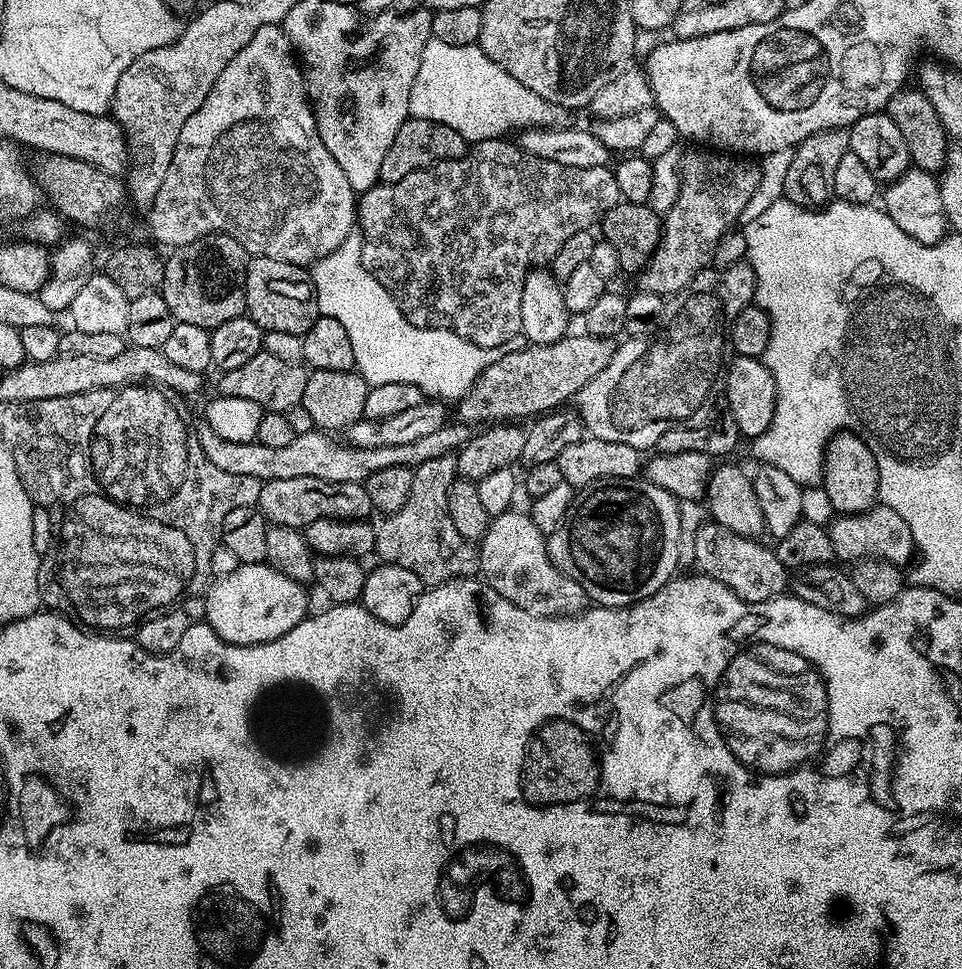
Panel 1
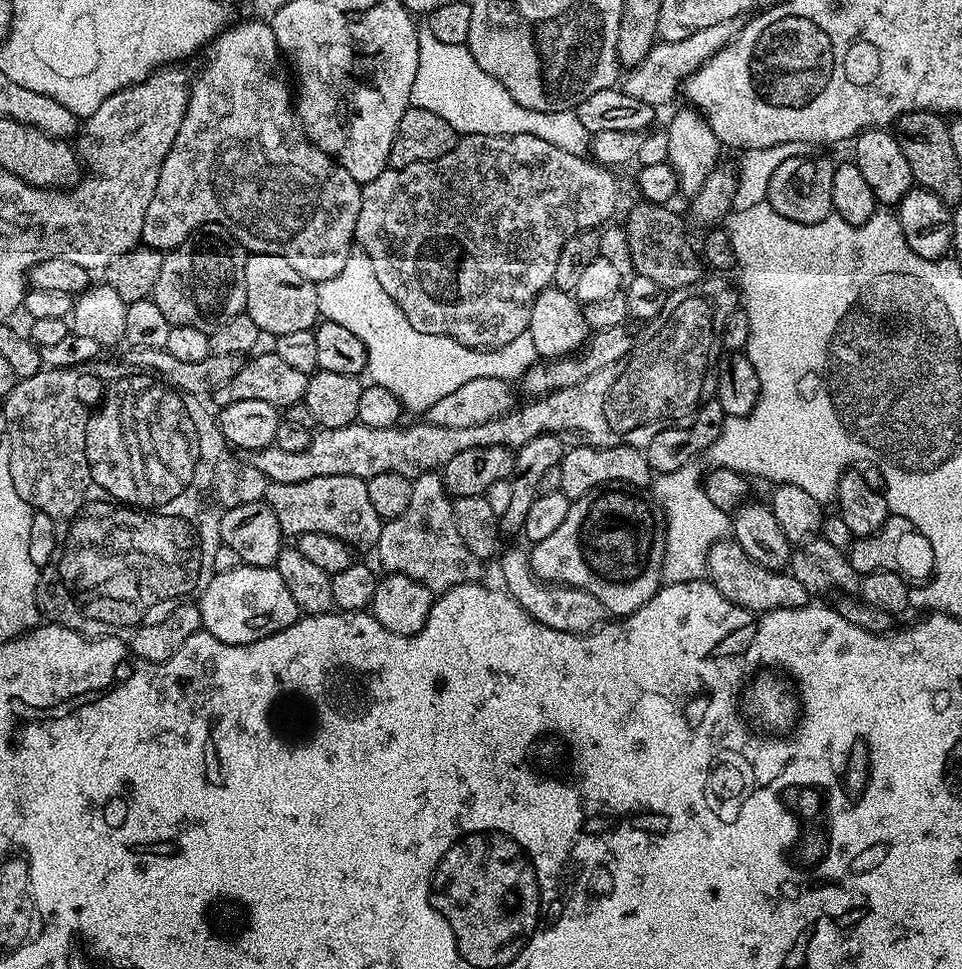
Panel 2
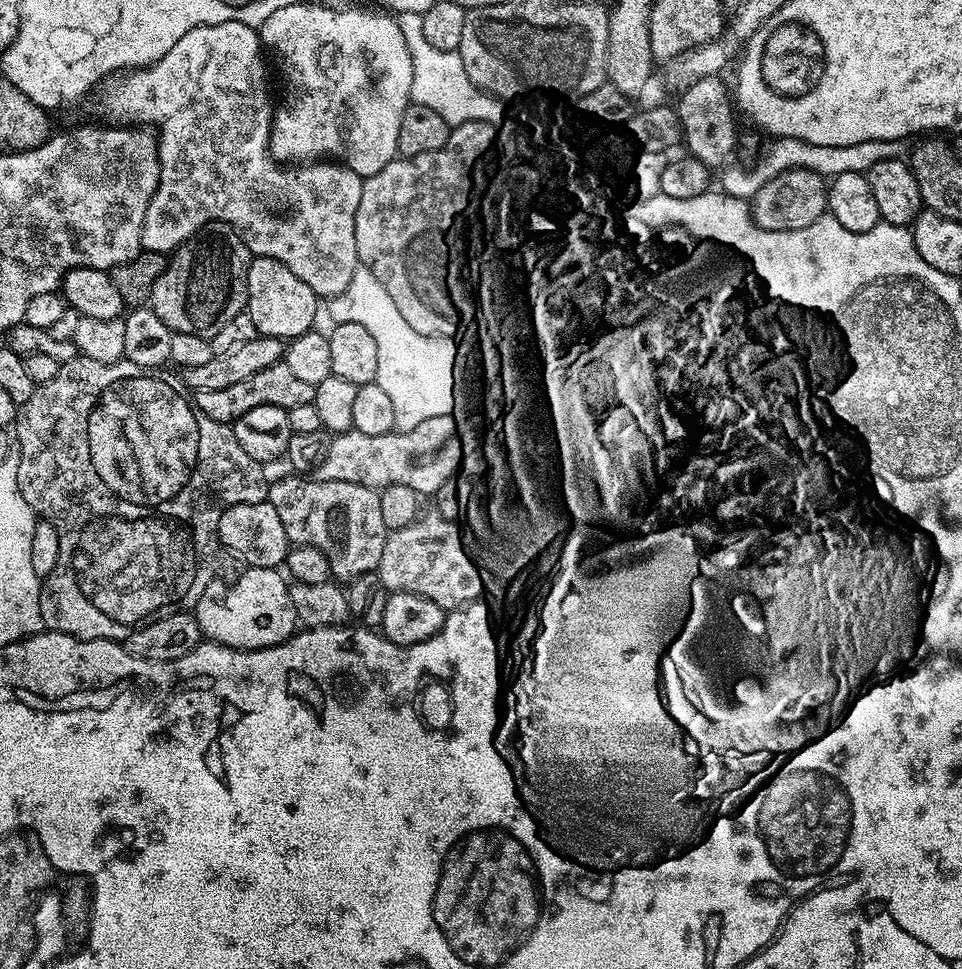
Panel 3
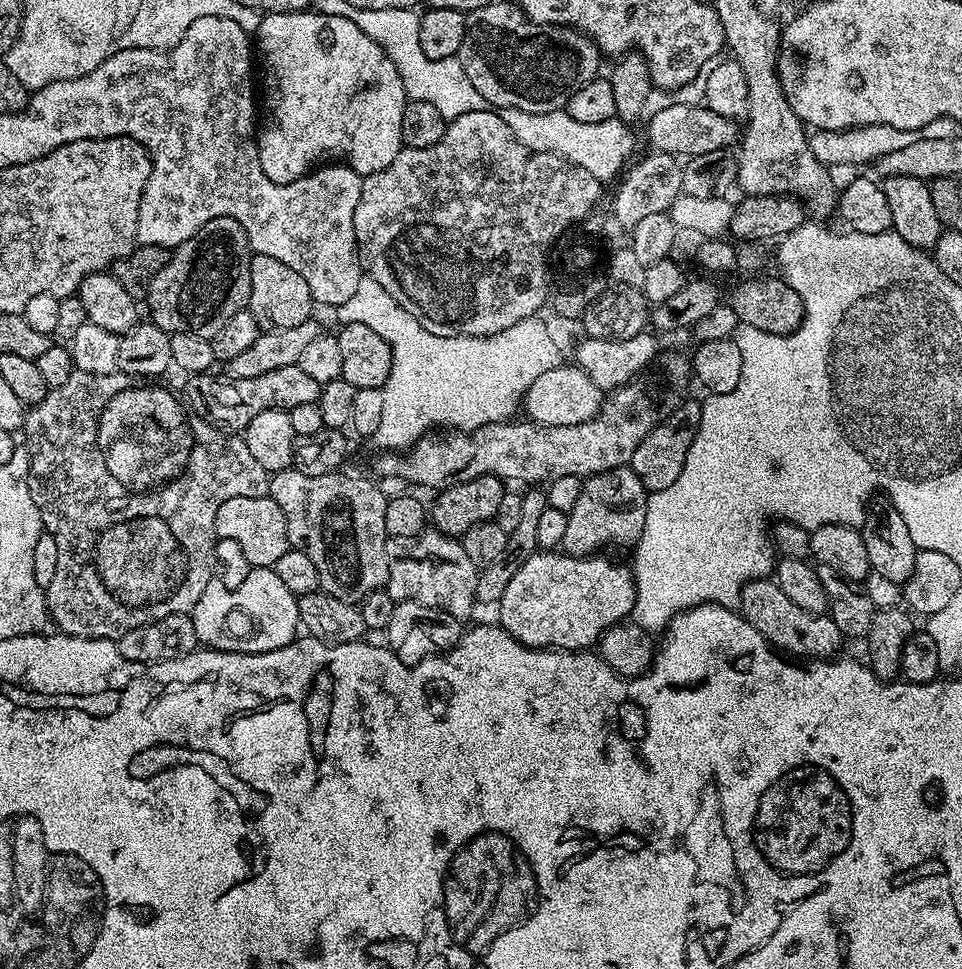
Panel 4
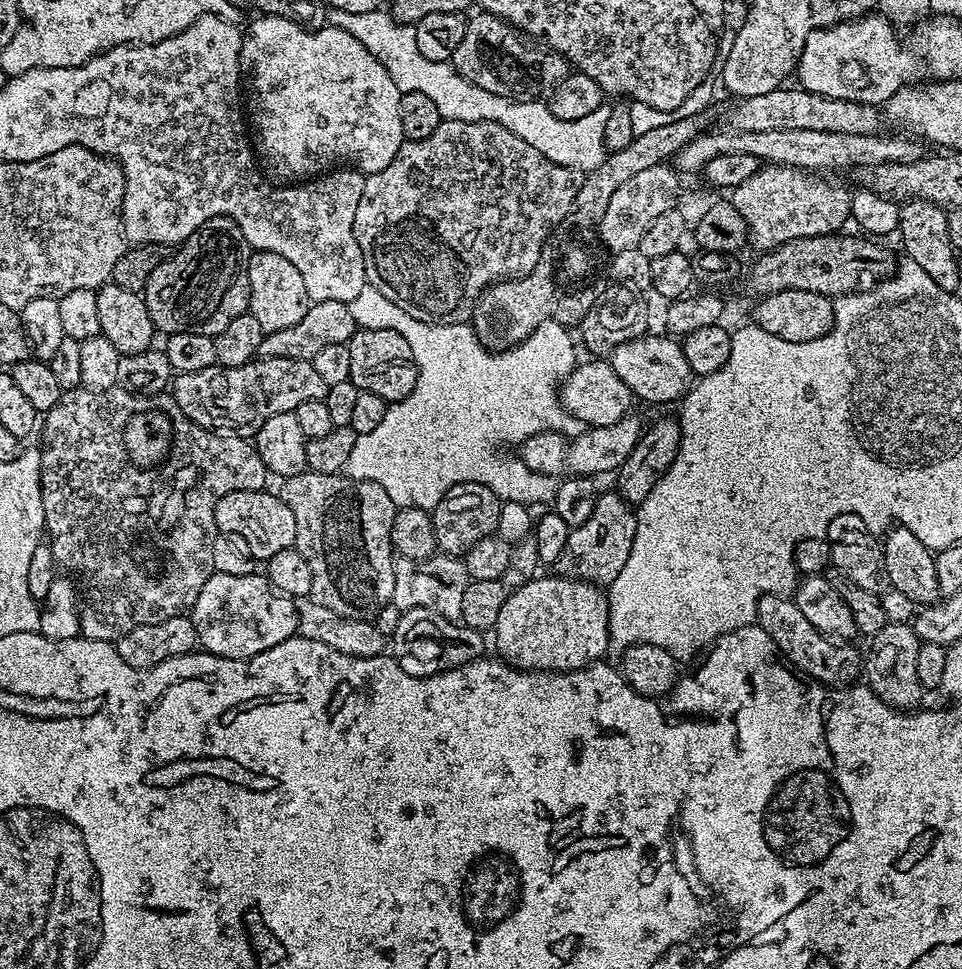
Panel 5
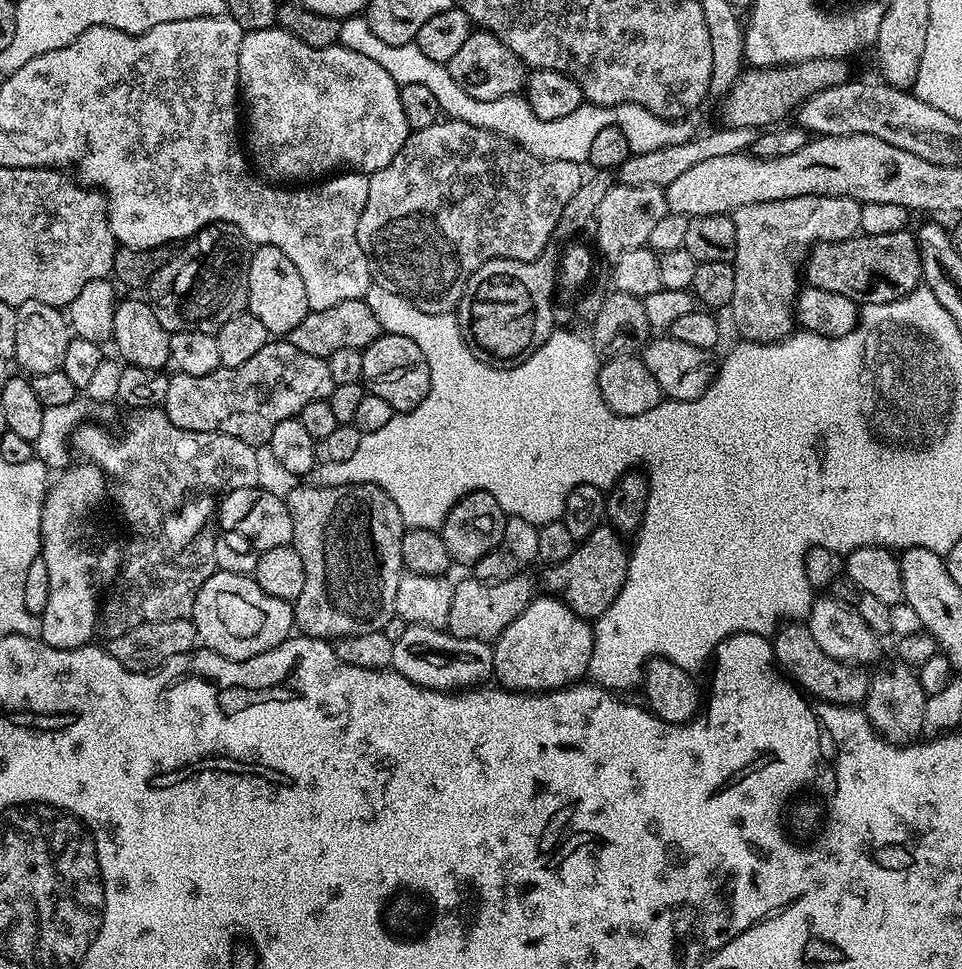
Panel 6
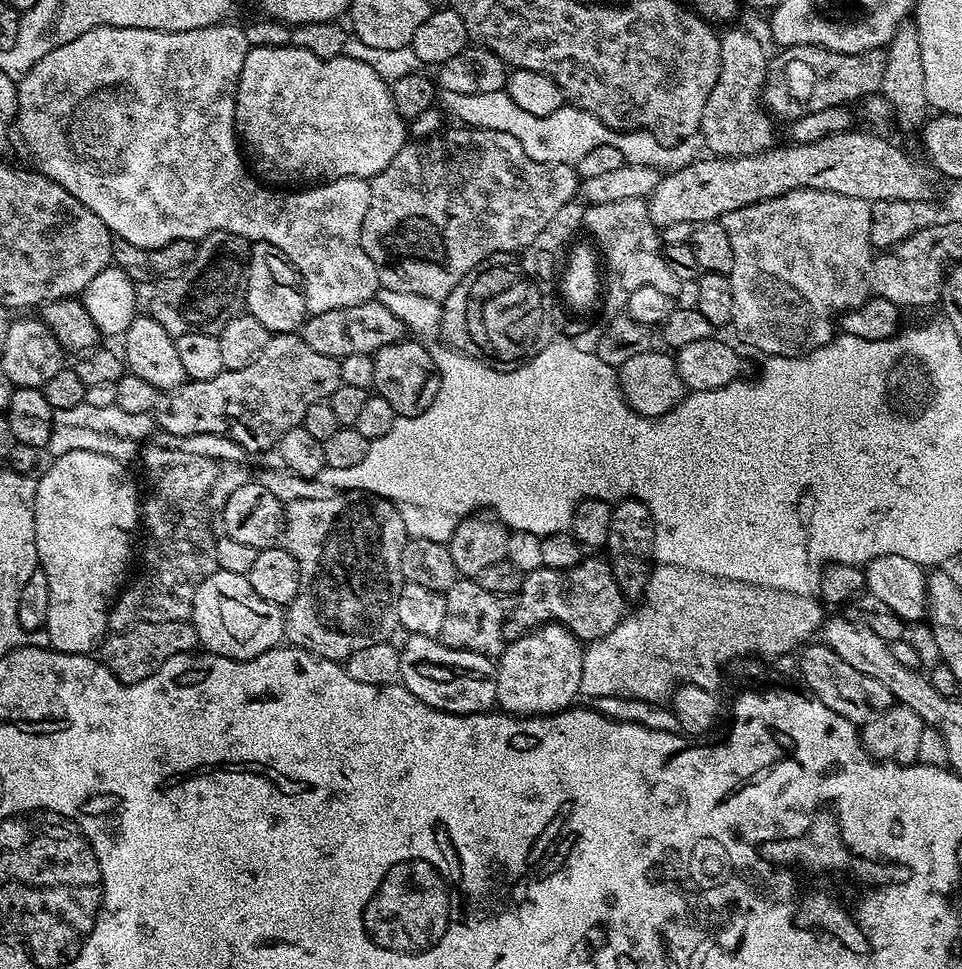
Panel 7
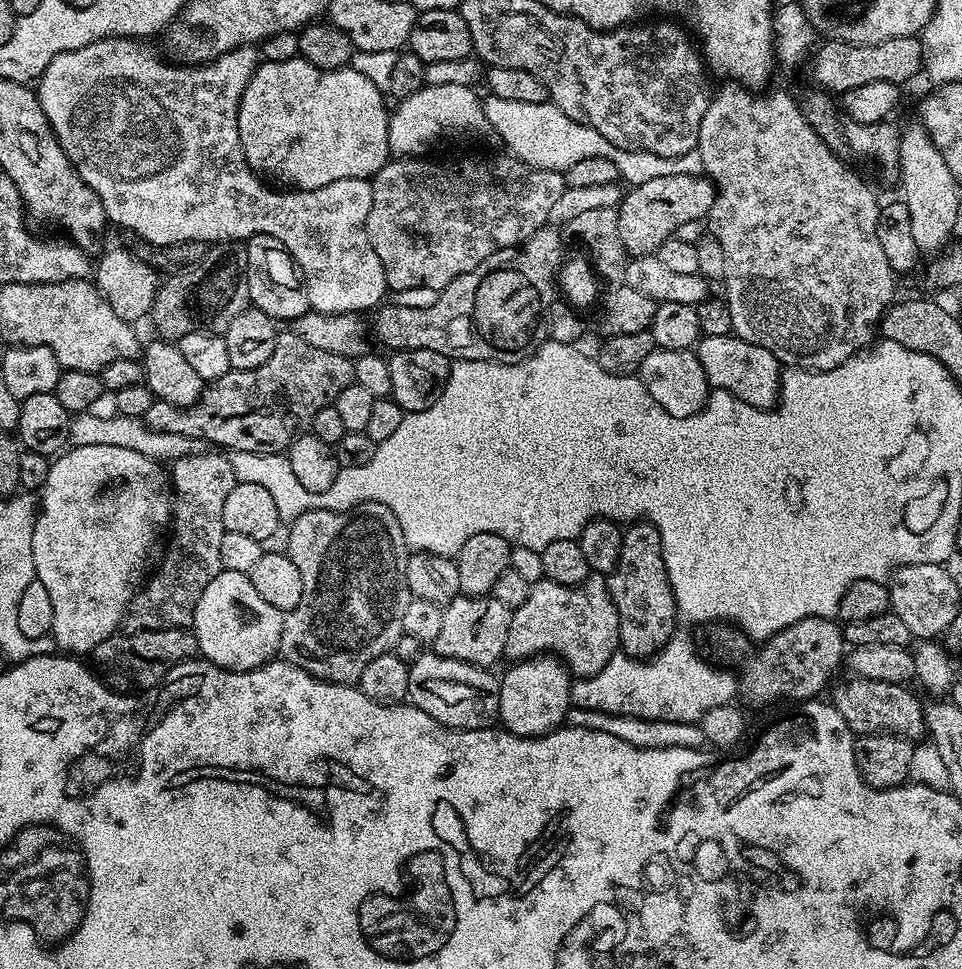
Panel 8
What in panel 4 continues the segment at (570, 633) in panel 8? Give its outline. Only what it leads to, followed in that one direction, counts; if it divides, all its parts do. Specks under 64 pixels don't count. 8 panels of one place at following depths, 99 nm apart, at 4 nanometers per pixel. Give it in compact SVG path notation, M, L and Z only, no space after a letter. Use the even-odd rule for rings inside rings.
M630 466L587 477L574 510L568 512L566 538L562 538L560 548L570 556L591 556L604 550L607 544L641 543L648 524L648 500L650 494Z

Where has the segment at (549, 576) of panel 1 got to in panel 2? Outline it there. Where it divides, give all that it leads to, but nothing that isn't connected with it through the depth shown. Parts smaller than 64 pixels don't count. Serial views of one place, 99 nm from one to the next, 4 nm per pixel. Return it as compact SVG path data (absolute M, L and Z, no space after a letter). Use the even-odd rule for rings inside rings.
M506 548L498 556L500 576L504 579L505 584L503 587L508 595L516 601L516 604L522 606L522 610L530 613L538 622L542 622L542 626L550 626L550 630L583 634L591 632L605 623L604 607L602 602L598 602L598 598L594 598L594 594L581 588L570 588L545 582L540 577L533 576L529 553L525 549L523 552L520 548Z

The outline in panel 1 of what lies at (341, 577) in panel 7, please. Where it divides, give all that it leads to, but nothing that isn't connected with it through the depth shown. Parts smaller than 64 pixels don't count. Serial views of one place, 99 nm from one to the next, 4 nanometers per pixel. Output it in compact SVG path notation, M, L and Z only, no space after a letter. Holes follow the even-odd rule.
M274 478L260 485L258 505L269 525L281 524L303 529L317 518L335 520L363 520L373 515L370 494L366 494L363 484L354 482L326 482L322 478Z

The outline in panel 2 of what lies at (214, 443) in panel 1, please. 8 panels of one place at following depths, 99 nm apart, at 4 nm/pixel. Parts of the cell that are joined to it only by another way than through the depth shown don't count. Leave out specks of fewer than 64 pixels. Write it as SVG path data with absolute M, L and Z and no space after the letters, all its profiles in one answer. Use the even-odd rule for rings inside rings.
M359 422L347 424L341 428L320 428L315 433L310 442L310 446L306 446L306 450L300 450L298 454L287 452L275 446L271 448L263 448L257 452L247 453L246 459L248 463L254 466L254 470L258 470L267 480L274 484L282 482L306 482L310 478L322 478L323 476L333 476L334 474L346 474L347 476L360 476L363 480L368 481L370 477L378 474L402 474L403 476L411 476L413 478L426 474L424 469L424 454L422 454L422 446L418 450L418 440L408 440L404 438L402 442L402 434L400 434L400 426L394 428L375 428L374 426L366 426Z

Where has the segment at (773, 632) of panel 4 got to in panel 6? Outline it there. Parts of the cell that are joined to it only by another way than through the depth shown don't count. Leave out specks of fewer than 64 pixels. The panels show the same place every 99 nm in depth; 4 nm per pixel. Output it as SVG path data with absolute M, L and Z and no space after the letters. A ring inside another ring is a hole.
M781 623L771 637L771 641L772 650L776 653L777 665L785 673L790 674L791 679L809 697L824 700L828 704L843 704L845 706L859 705L868 697L869 673L859 667L844 664L841 660L830 658L830 654L825 654L818 647L818 642L814 642L814 638L803 623Z

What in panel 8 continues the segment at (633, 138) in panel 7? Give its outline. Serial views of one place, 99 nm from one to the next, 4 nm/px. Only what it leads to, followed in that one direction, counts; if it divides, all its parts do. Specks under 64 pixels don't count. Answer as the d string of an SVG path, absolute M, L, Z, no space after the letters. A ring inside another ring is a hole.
M488 94L483 97L482 103L487 127L492 127L500 135L501 142L508 147L505 149L529 168L565 173L583 159L606 158L616 165L619 179L624 182L629 180L627 183L632 186L650 182L650 178L666 178L666 174L698 176L703 173L701 155L696 148L678 158L658 158L658 154L646 154L642 150L622 150L606 142L598 130L574 122L562 114L560 107L551 102L513 102Z

